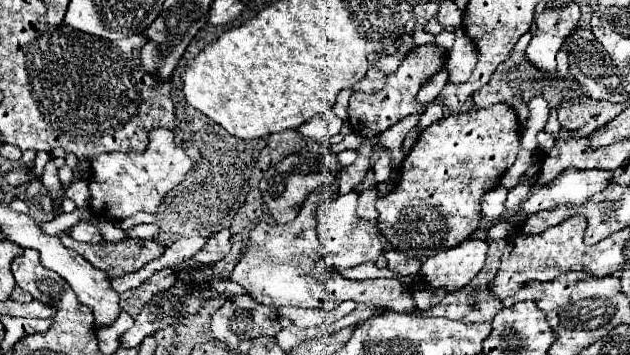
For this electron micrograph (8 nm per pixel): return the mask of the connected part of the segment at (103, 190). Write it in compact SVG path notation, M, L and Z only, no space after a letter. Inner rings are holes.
M171 129L151 131L149 145L141 153L105 153L93 159L89 179L89 209L95 217L105 221L123 221L139 211L155 213L165 195L181 183L185 173L193 167L187 153L175 143Z

